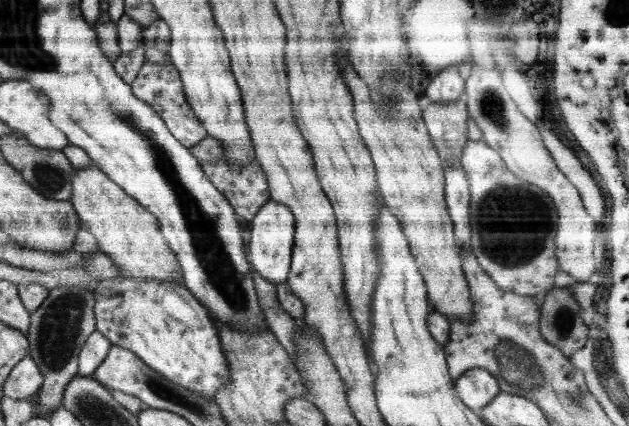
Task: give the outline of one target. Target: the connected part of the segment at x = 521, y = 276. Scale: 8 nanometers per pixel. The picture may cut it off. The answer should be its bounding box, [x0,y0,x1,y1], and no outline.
[460,140,559,297]

